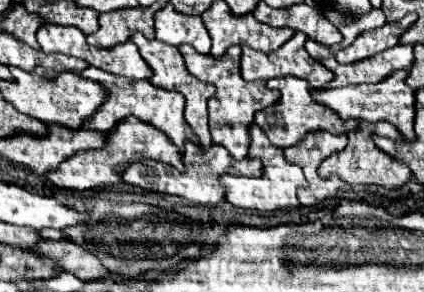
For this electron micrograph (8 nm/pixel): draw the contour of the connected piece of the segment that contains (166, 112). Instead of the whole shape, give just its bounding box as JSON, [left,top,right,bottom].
[75,67,195,149]

